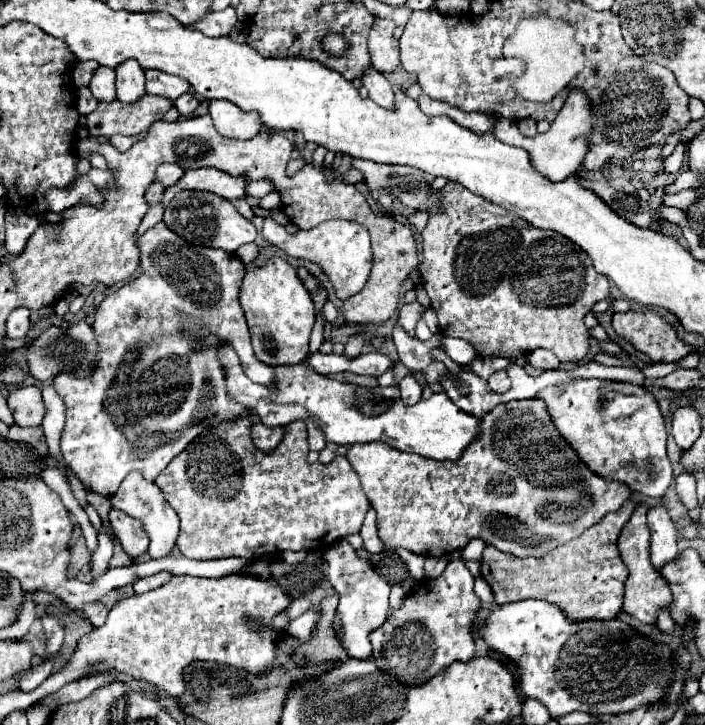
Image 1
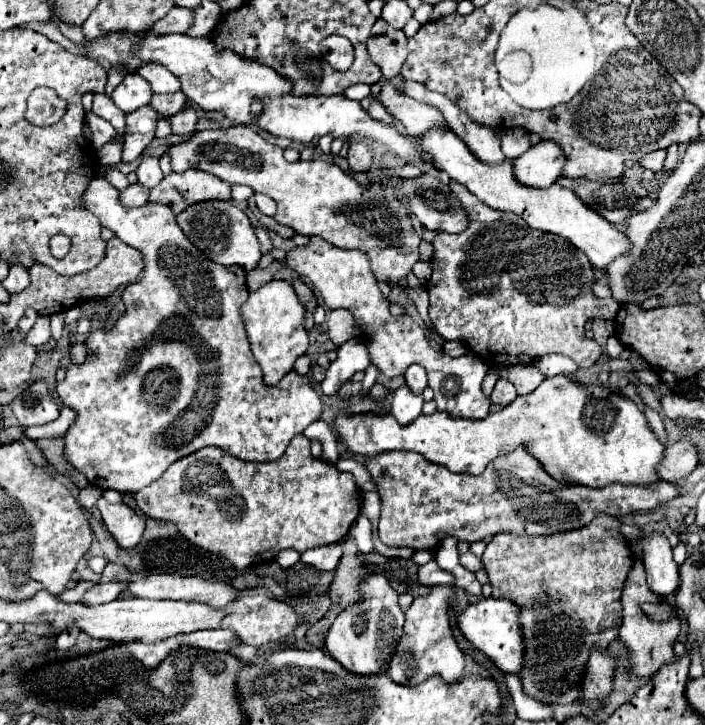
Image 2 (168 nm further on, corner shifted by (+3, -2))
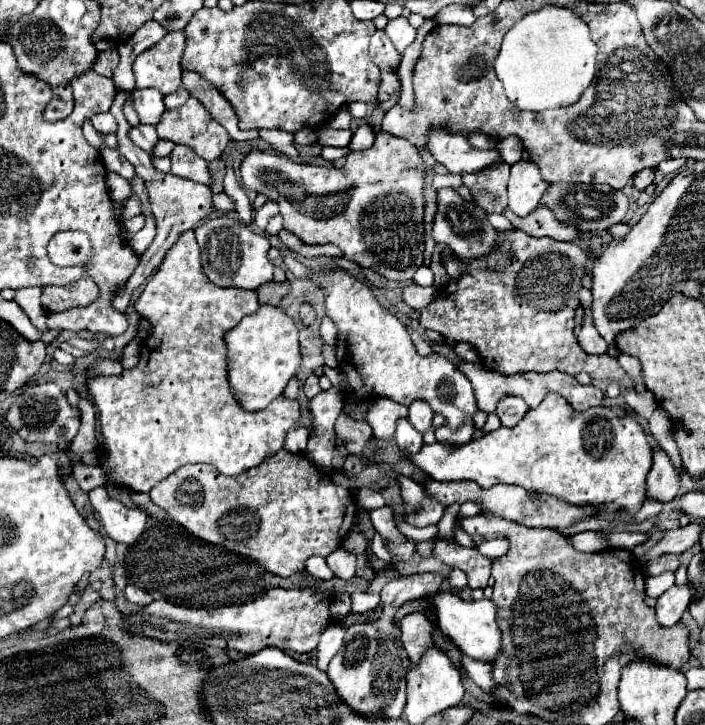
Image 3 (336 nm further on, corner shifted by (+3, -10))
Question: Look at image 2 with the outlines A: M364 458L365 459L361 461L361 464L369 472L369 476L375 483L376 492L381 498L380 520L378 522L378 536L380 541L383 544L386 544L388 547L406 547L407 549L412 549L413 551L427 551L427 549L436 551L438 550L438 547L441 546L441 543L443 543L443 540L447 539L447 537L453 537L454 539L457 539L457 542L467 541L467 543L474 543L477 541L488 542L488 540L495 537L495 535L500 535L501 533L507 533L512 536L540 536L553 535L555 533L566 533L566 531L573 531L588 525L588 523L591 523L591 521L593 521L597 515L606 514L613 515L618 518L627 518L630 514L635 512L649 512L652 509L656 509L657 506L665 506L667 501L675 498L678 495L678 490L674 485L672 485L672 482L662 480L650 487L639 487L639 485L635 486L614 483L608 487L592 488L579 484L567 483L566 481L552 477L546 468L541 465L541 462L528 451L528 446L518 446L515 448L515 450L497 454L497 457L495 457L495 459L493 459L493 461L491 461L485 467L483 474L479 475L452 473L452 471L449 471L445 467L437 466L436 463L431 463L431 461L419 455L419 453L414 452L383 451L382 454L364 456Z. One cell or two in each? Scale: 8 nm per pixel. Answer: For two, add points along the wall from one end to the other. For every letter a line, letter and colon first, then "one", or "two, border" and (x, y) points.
A: one

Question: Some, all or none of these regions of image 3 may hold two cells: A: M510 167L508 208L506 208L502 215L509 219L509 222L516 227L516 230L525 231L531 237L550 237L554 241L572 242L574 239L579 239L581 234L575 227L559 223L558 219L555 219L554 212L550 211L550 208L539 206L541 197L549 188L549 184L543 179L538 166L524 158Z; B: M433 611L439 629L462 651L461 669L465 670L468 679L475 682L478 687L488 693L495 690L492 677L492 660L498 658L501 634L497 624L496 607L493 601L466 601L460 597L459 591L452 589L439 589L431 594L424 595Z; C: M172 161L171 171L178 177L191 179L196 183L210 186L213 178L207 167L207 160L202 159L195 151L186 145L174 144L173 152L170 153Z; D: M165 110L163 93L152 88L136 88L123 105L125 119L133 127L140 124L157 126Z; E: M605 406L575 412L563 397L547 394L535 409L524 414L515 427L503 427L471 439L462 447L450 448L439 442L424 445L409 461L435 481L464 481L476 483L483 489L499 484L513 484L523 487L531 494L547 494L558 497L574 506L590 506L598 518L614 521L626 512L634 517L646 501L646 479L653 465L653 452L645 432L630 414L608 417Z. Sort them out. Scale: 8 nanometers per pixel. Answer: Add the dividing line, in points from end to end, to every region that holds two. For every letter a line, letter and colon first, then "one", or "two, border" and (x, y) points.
A: two, border (538, 206), (522, 216), (508, 208)
B: two, border (463, 654), (468, 654), (472, 658), (490, 663)
C: one
D: two, border (129, 96), (134, 110), (140, 123)
E: one

